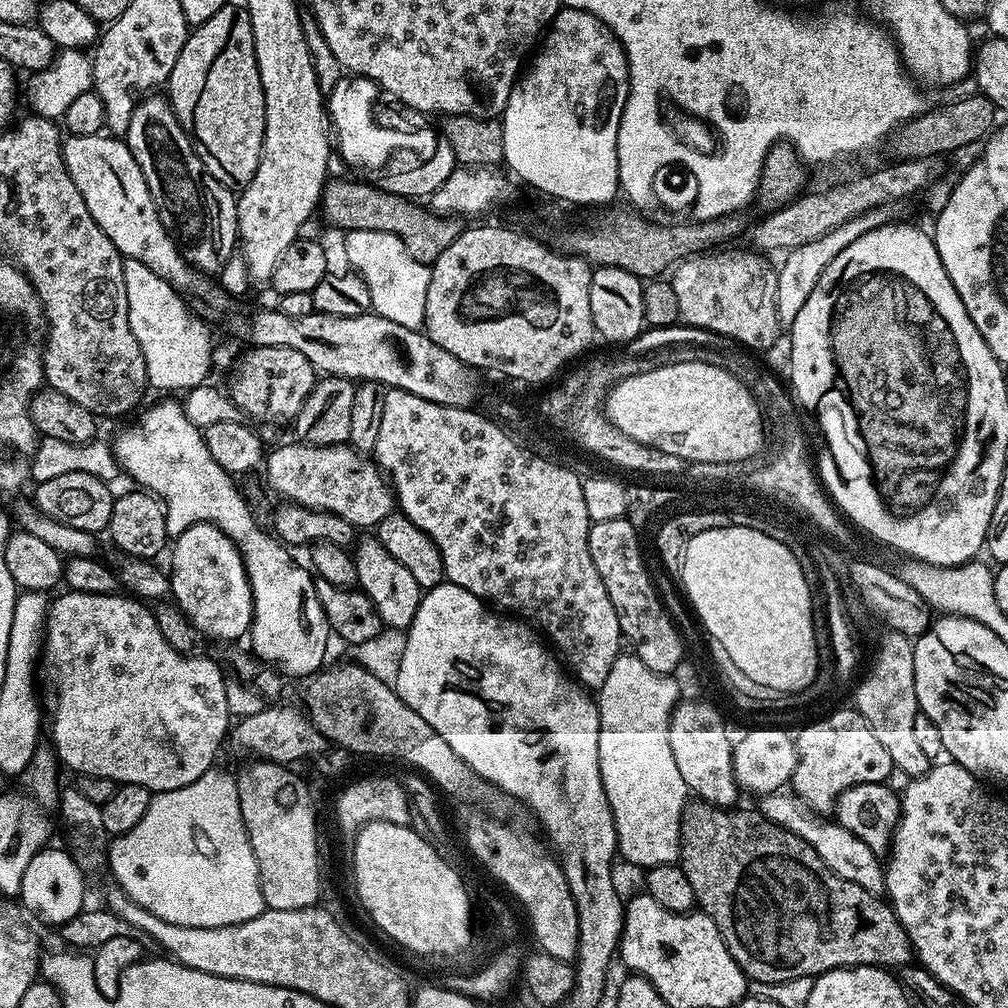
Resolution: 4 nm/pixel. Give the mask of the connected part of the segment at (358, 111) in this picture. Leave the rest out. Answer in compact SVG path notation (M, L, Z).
M344 74L337 77L335 86L329 89L326 107L335 139L336 136L338 138L339 149L337 151L343 163L368 172L376 172L375 174L385 172L385 175L392 176L394 173L405 173L408 170L417 169L418 166L428 162L431 155L434 154L434 150L437 149L437 131L435 134L430 128L410 130L393 126L391 114L382 110L378 98L380 98L380 91L377 85L372 80L355 74Z

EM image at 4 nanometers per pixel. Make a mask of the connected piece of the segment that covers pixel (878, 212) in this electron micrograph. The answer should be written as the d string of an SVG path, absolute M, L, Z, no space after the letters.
M884 206L871 208L869 212L863 212L860 216L850 218L848 222L842 222L834 230L822 234L822 238L791 249L783 257L784 265L779 265L776 273L776 320L780 325L791 326L794 318L798 318L806 298L810 298L814 286L818 286L818 278L822 278L822 270L826 270L826 266L830 266L830 262L834 262L834 258L838 258L838 254L842 254L842 250L846 246L850 246L850 242L854 242L859 236L870 230L881 228L884 224L889 223L890 216L887 211L889 212L889 209Z

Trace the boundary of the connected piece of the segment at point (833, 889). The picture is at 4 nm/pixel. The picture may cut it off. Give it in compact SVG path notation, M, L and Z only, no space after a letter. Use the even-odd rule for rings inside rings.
M696 798L688 802L681 814L680 834L679 834L679 859L680 869L686 874L686 878L690 878L690 886L694 886L694 894L699 911L704 912L714 922L714 926L718 926L718 930L722 934L722 938L726 942L726 946L730 950L730 954L734 958L734 962L738 962L738 966L749 981L760 984L784 984L787 980L800 980L803 976L807 978L815 978L821 972L829 972L835 968L856 968L860 964L875 964L883 966L889 970L897 970L903 964L908 964L914 960L914 949L908 940L906 930L898 922L898 918L892 913L892 905L885 902L879 895L868 893L862 886L855 885L854 882L840 878L838 874L827 870L818 870L816 874L808 868L800 866L800 860L786 856L786 854L766 854L760 860L756 860L756 854L762 854L762 846L764 842L760 842L760 838L768 838L768 836L776 836L778 830L774 830L774 822L770 821L759 810L753 812L739 812L739 807L720 808L716 804L708 804L705 800Z

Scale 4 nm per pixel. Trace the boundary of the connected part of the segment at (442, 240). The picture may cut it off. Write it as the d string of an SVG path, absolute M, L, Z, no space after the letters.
M332 178L324 185L324 195L322 197L322 212L324 208L324 216L336 228L344 228L345 233L354 230L382 230L383 232L392 232L398 238L404 240L406 250L410 250L410 254L414 254L415 260L423 264L431 266L438 258L438 254L442 254L442 250L446 250L446 246L450 246L450 242L454 242L454 238L458 238L462 231L462 224L459 219L449 218L447 216L438 216L431 208L423 203L417 202L415 199L407 196L399 196L398 194L390 194L384 188L363 184L360 180L336 180L340 178Z

